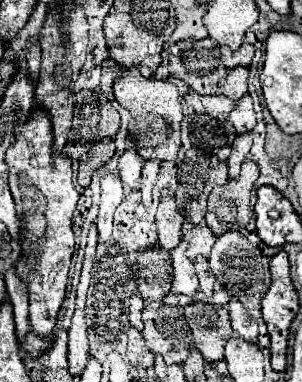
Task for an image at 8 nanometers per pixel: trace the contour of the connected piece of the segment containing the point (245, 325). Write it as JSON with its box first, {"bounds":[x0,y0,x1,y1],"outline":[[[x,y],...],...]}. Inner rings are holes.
{"bounds":[228,300,258,344],"outline":[[[232,300],[228,304],[228,308],[230,308],[230,320],[232,320],[232,328],[234,328],[236,336],[248,340],[250,344],[256,344],[258,342],[258,326],[252,320],[252,316],[236,300]]]}

